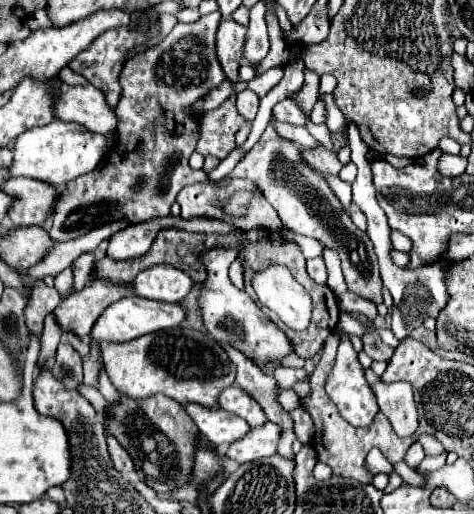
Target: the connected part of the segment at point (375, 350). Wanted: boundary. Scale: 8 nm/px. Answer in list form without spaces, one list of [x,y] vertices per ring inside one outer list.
[[[346,312],[346,314],[350,314],[350,316],[358,318],[358,320],[360,320],[360,322],[368,328],[368,330],[366,330],[366,334],[362,336],[362,342],[364,342],[364,352],[366,352],[372,360],[388,362],[388,360],[392,358],[394,348],[390,348],[390,346],[386,346],[386,344],[382,342],[382,338],[378,336],[378,330],[376,330],[374,322],[372,322],[372,320],[368,320],[366,316],[358,314],[358,312]]]

